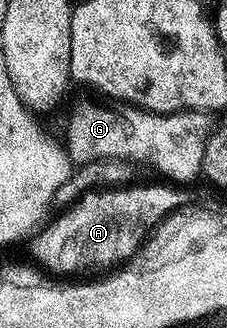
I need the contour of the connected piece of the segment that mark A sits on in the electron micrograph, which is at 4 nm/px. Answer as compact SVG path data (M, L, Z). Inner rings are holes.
M165 185L124 186L85 192L56 220L50 220L35 235L37 238L30 248L36 258L35 263L48 272L76 274L86 270L102 270L131 255L133 257L147 236L166 216L189 205L184 191Z

